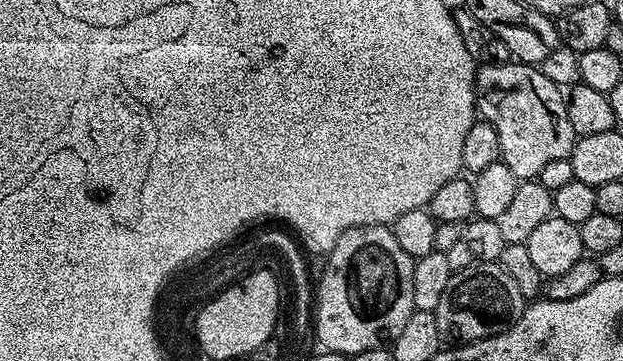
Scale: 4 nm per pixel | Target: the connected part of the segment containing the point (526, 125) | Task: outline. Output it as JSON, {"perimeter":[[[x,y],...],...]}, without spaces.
{"perimeter":[[[521,63],[483,64],[474,75],[474,103],[477,116],[496,127],[496,135],[500,138],[500,159],[519,179],[536,179],[547,163],[569,157],[574,149],[576,138],[572,123],[568,123],[566,97],[563,90],[542,73],[541,68]]]}

